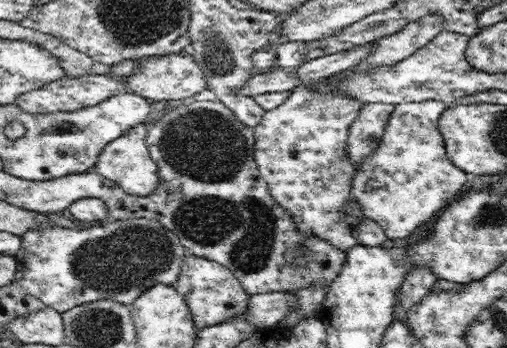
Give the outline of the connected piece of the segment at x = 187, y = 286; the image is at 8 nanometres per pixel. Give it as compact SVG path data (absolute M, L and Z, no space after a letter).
M194 254L185 257L178 279L173 286L183 294L192 314L194 327L205 328L230 320L245 309L249 297L239 279L227 267Z

